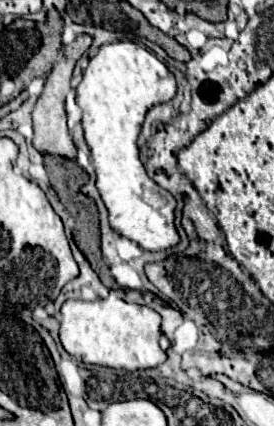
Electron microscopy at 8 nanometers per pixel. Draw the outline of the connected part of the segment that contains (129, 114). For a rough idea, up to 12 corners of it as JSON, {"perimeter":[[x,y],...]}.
{"perimeter":[[131,40],[101,46],[77,86],[111,228],[179,242],[175,198],[137,138],[177,82]]}

